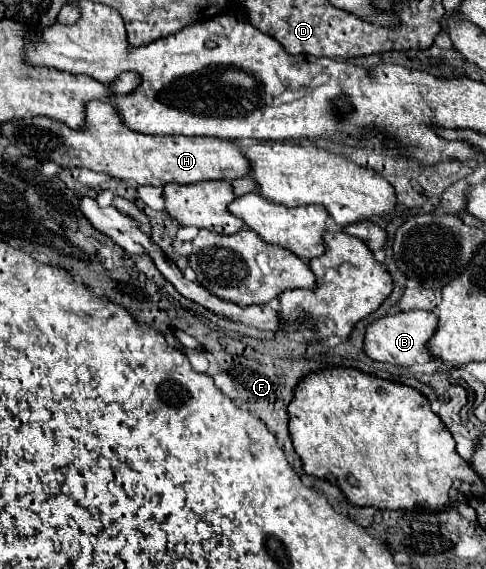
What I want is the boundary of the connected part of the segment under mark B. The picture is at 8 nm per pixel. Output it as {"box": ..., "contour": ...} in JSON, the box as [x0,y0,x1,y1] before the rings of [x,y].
{"box":[364,311,438,365],"contour":[[[406,311],[406,313],[386,315],[366,327],[364,353],[374,361],[384,361],[392,365],[426,363],[430,361],[430,355],[426,353],[426,343],[436,331],[436,325],[438,325],[438,317],[432,311]]]}

